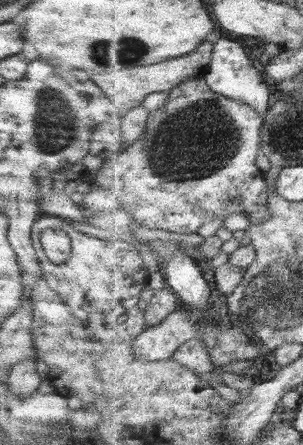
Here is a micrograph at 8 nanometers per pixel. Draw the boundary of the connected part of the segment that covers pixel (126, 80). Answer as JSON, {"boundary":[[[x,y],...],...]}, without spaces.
{"boundary":[[[203,42],[194,52],[179,58],[172,58],[145,66],[129,65],[121,70],[110,70],[99,74],[93,74],[91,80],[95,86],[105,95],[105,98],[112,104],[119,102],[124,110],[141,106],[144,100],[154,92],[170,93],[178,84],[185,79],[198,77],[207,73],[209,62],[214,57],[215,44],[213,42]]]}

